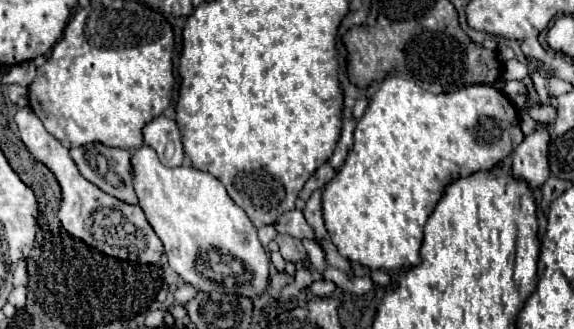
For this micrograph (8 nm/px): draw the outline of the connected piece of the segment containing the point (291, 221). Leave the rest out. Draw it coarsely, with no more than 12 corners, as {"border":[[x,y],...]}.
{"border":[[289,210],[275,222],[279,234],[311,238],[315,232],[301,210]]}

